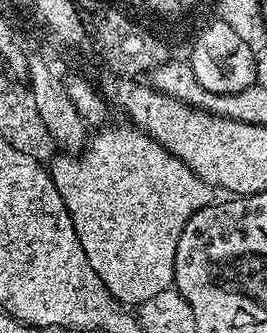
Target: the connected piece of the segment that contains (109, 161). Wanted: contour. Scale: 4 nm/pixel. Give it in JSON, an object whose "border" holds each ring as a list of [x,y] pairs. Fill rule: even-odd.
{"border":[[[107,125],[89,139],[88,145],[78,156],[58,156],[48,169],[76,228],[76,236],[88,256],[88,264],[96,268],[96,276],[104,280],[108,292],[127,308],[137,308],[144,300],[152,300],[156,292],[174,286],[174,261],[176,244],[184,224],[195,210],[211,205],[211,186],[192,168],[172,156],[163,146],[149,138],[143,130],[133,125]]]}

